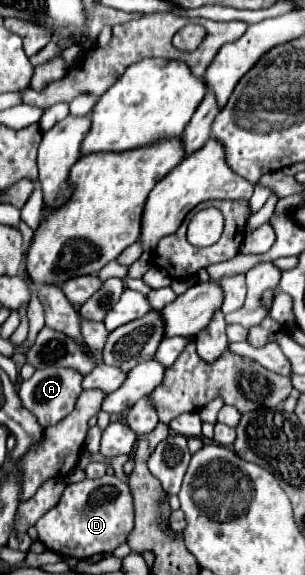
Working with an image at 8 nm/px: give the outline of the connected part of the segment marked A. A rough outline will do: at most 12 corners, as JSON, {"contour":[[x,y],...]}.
{"contour":[[44,367],[18,395],[44,427],[64,419],[82,393],[76,369]]}

